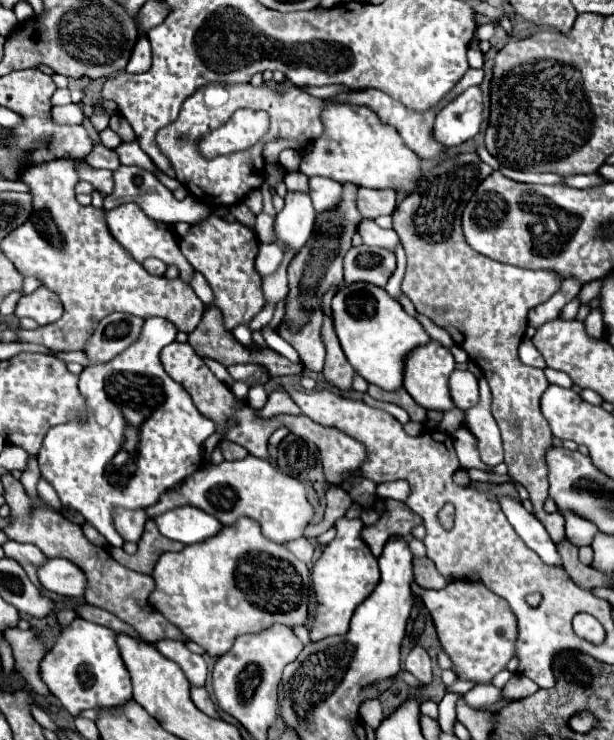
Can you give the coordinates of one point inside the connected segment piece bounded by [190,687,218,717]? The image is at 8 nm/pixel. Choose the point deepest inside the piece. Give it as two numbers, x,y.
200,696

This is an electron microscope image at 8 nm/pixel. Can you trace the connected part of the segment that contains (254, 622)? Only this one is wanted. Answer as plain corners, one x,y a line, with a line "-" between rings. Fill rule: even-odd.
240,517
234,525
222,527
216,537
200,541
200,545
188,545
180,553
164,553
156,563
152,577
154,591
150,593
148,603
156,607
170,623
174,623
186,637
206,647
206,653
212,657
224,655
240,635
258,633
272,623
282,623
286,627
304,625
308,619
308,565
288,553
284,545
268,541
260,533
258,521
252,521
250,517

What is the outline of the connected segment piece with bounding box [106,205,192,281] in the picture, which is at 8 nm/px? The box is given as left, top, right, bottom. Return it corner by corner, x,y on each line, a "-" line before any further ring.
120,205
120,207
112,209
110,213
106,213
106,225
108,225
110,235
128,251
128,255
132,255
132,259
142,263
148,257
156,257
156,259
164,261
166,265
178,265
180,277
184,277
184,281
188,281
188,273
192,273
192,267
180,253
178,235
174,233
172,225
148,221
148,217
144,217
144,213
140,213
138,205

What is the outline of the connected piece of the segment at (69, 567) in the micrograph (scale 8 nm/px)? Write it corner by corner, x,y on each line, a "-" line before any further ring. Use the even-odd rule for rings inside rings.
48,559
38,567
38,581
44,589
64,595
64,597
82,597
84,595
84,573
76,569
70,561

